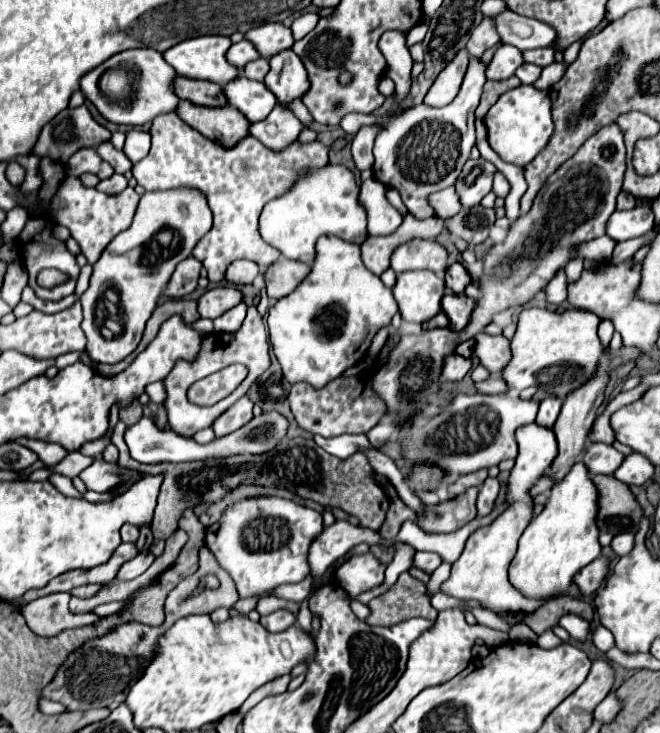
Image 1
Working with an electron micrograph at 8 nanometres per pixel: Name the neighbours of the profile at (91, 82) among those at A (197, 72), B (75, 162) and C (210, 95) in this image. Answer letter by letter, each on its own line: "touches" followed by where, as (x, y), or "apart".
A: touches (169, 64)
B: apart
C: touches (173, 89)

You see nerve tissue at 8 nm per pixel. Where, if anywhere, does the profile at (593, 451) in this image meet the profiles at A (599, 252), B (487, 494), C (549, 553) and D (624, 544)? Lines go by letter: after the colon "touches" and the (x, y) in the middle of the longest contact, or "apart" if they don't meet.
A: apart
B: apart
C: touches (585, 467)
D: apart

